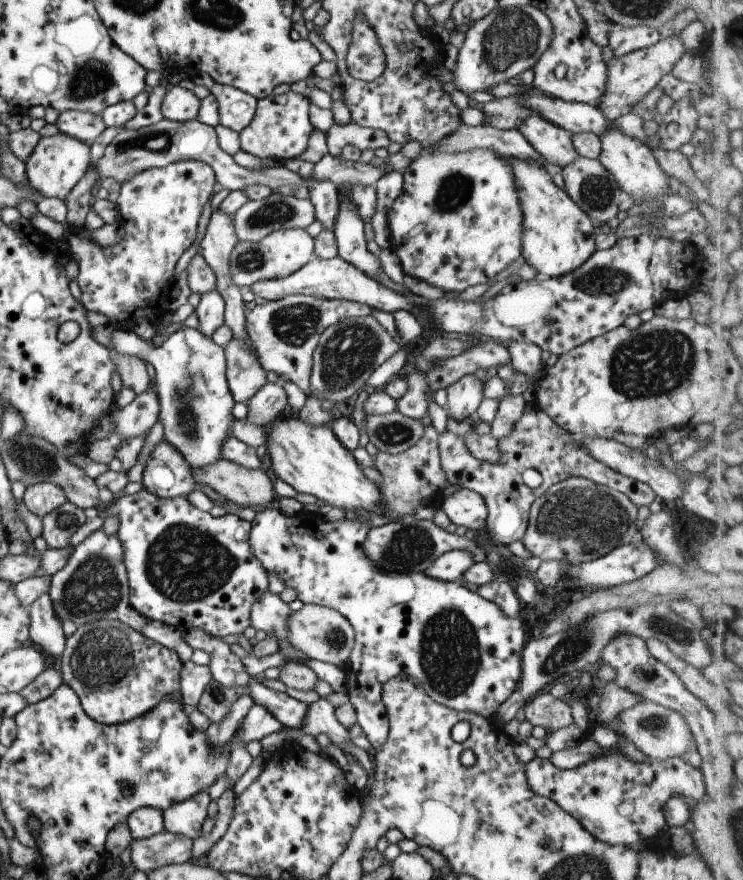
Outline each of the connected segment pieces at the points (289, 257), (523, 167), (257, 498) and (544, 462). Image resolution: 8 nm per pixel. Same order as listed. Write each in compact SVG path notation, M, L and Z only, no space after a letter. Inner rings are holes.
M296 228L272 232L255 244L239 242L230 258L232 279L238 287L250 287L260 280L288 277L311 262L315 256L314 248L313 238L304 229Z
M512 156L507 159L513 167L520 205L524 212L523 252L521 256L524 257L527 264L530 264L538 272L539 277L559 278L576 271L597 250L595 246L595 228L590 222L590 216L571 200L568 193L554 184L550 172L546 168L533 161L523 162L514 159Z
M221 459L204 469L192 469L195 481L215 490L226 501L254 510L266 509L275 494L266 469L248 469Z
M536 401L527 404L522 417L516 423L511 423L510 430L509 436L497 442L500 457L496 463L480 461L471 456L463 438L449 430L439 436L439 456L445 479L449 485L472 490L484 500L487 507L485 531L498 544L509 545L517 540L522 541L529 526L532 504L548 488L569 477L584 478L608 486L628 496L637 508L649 506L658 500L648 484L623 476L592 457L579 442L574 442L574 436L557 426L544 410L538 408ZM526 470L536 470L542 475L544 480L538 488L528 488L524 484L522 475Z

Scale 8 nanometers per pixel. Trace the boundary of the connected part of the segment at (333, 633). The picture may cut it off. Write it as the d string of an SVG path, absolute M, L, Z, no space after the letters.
M304 603L301 610L293 612L288 618L287 642L308 659L339 667L346 664L351 656L355 644L355 633L350 622L335 609Z

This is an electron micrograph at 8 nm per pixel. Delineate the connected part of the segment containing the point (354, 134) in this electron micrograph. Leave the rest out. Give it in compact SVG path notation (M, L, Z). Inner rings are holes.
M353 122L346 126L333 124L325 134L328 152L334 158L341 159L342 150L352 145L360 151L371 148L388 148L391 144L388 135L383 130L361 127Z

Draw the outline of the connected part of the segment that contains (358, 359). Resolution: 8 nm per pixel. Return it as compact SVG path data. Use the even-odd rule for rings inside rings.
M372 315L345 319L327 327L321 333L320 344L313 353L313 370L310 378L313 396L307 398L302 411L296 415L297 418L306 425L330 426L336 414L322 409L323 400L337 402L339 407L343 408L357 394L367 391L368 379L374 371L401 348Z

